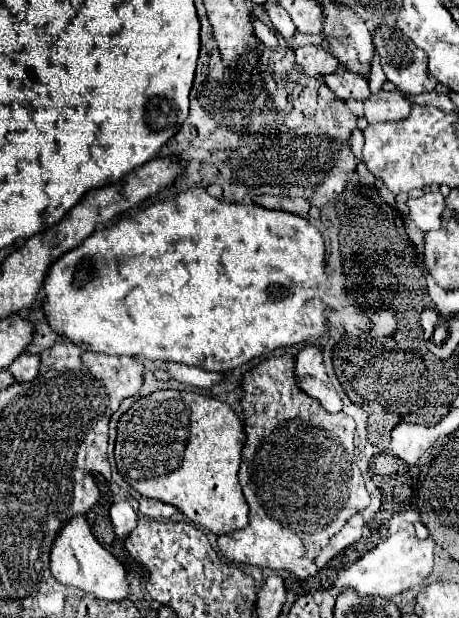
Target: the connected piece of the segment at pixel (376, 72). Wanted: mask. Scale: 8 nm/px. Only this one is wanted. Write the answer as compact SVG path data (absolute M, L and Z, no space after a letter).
M375 51L373 67L371 67L371 75L369 75L369 89L371 89L371 93L381 91L381 89L383 89L383 85L385 85L385 81L387 81L387 77L385 77L385 73L383 73L381 65L379 65L379 55L377 55L377 51Z

